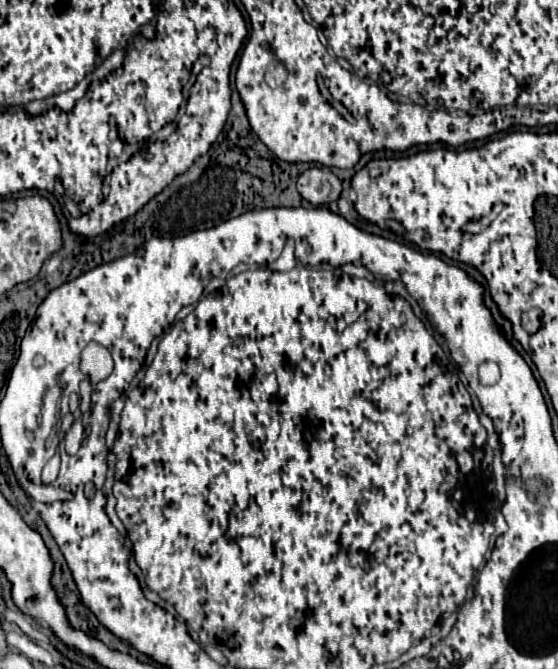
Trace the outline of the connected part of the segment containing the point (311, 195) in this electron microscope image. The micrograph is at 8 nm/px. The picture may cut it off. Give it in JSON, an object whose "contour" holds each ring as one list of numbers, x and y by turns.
{"contour":[[310,168,298,178,298,192,314,206,338,200,342,190,340,180,326,168]]}

